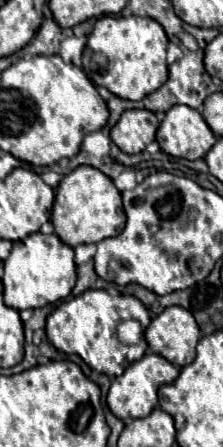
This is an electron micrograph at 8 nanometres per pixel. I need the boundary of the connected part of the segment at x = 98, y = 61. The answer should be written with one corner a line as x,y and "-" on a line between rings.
103,16
95,22
83,50
83,72
95,86
105,86
119,98
141,100
169,78
165,46
167,34
159,22
141,16

